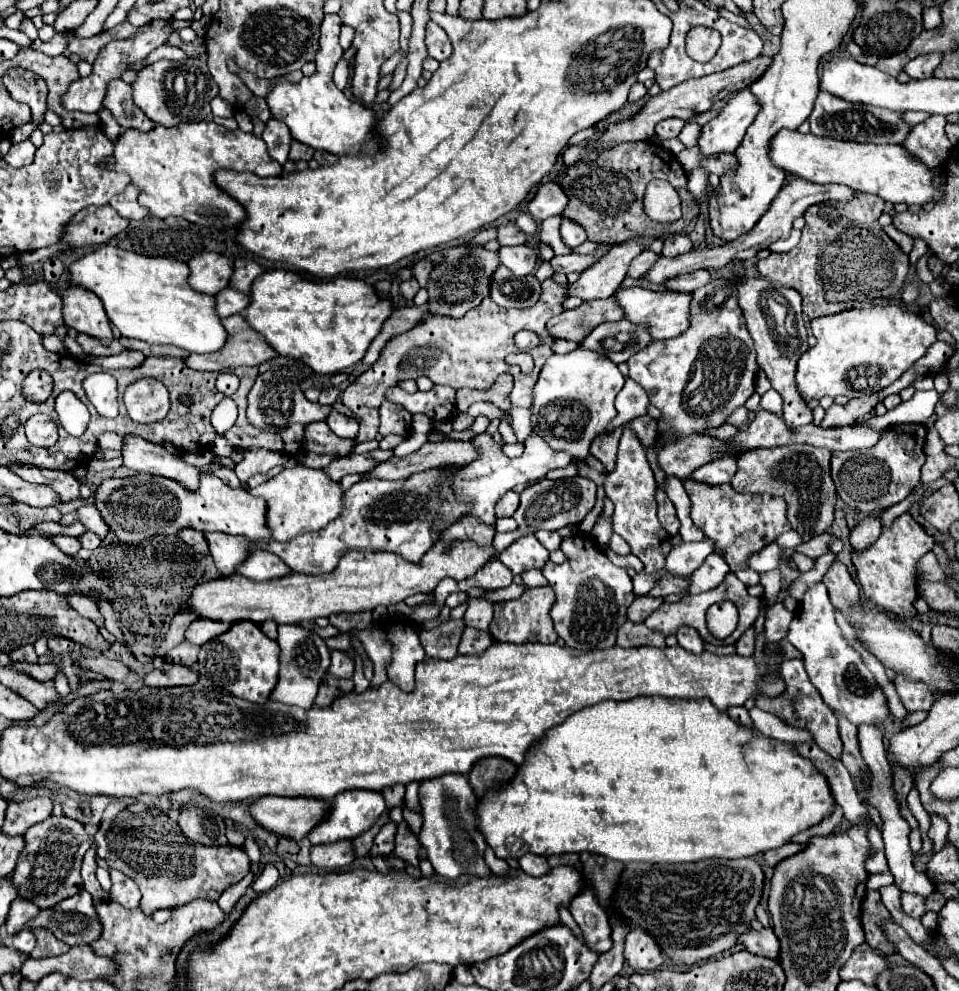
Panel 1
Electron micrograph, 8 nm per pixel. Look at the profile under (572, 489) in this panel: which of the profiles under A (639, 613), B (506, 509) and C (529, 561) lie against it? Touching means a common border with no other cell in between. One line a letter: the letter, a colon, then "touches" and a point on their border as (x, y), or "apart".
A: apart
B: touches (518, 505)
C: touches (520, 536)

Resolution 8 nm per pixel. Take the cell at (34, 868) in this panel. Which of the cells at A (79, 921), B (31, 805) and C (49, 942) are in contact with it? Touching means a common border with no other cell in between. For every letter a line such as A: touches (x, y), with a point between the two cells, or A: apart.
A: touches (62, 900)
B: touches (37, 822)
C: apart

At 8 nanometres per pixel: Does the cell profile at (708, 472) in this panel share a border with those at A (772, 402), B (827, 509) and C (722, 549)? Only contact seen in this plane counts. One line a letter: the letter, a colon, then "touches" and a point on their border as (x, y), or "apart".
A: apart
B: touches (735, 471)
C: touches (707, 483)

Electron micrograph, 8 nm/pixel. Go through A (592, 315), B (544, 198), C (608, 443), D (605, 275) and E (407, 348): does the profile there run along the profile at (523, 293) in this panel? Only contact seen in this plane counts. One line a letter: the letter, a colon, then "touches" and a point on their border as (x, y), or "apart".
A: apart
B: apart
C: apart
D: apart
E: touches (516, 307)

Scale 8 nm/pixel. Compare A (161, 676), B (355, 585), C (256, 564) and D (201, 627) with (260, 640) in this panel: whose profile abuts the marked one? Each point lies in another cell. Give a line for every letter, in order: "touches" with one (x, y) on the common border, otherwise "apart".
A: touches (198, 671)
B: touches (248, 620)
C: apart
D: touches (216, 636)

